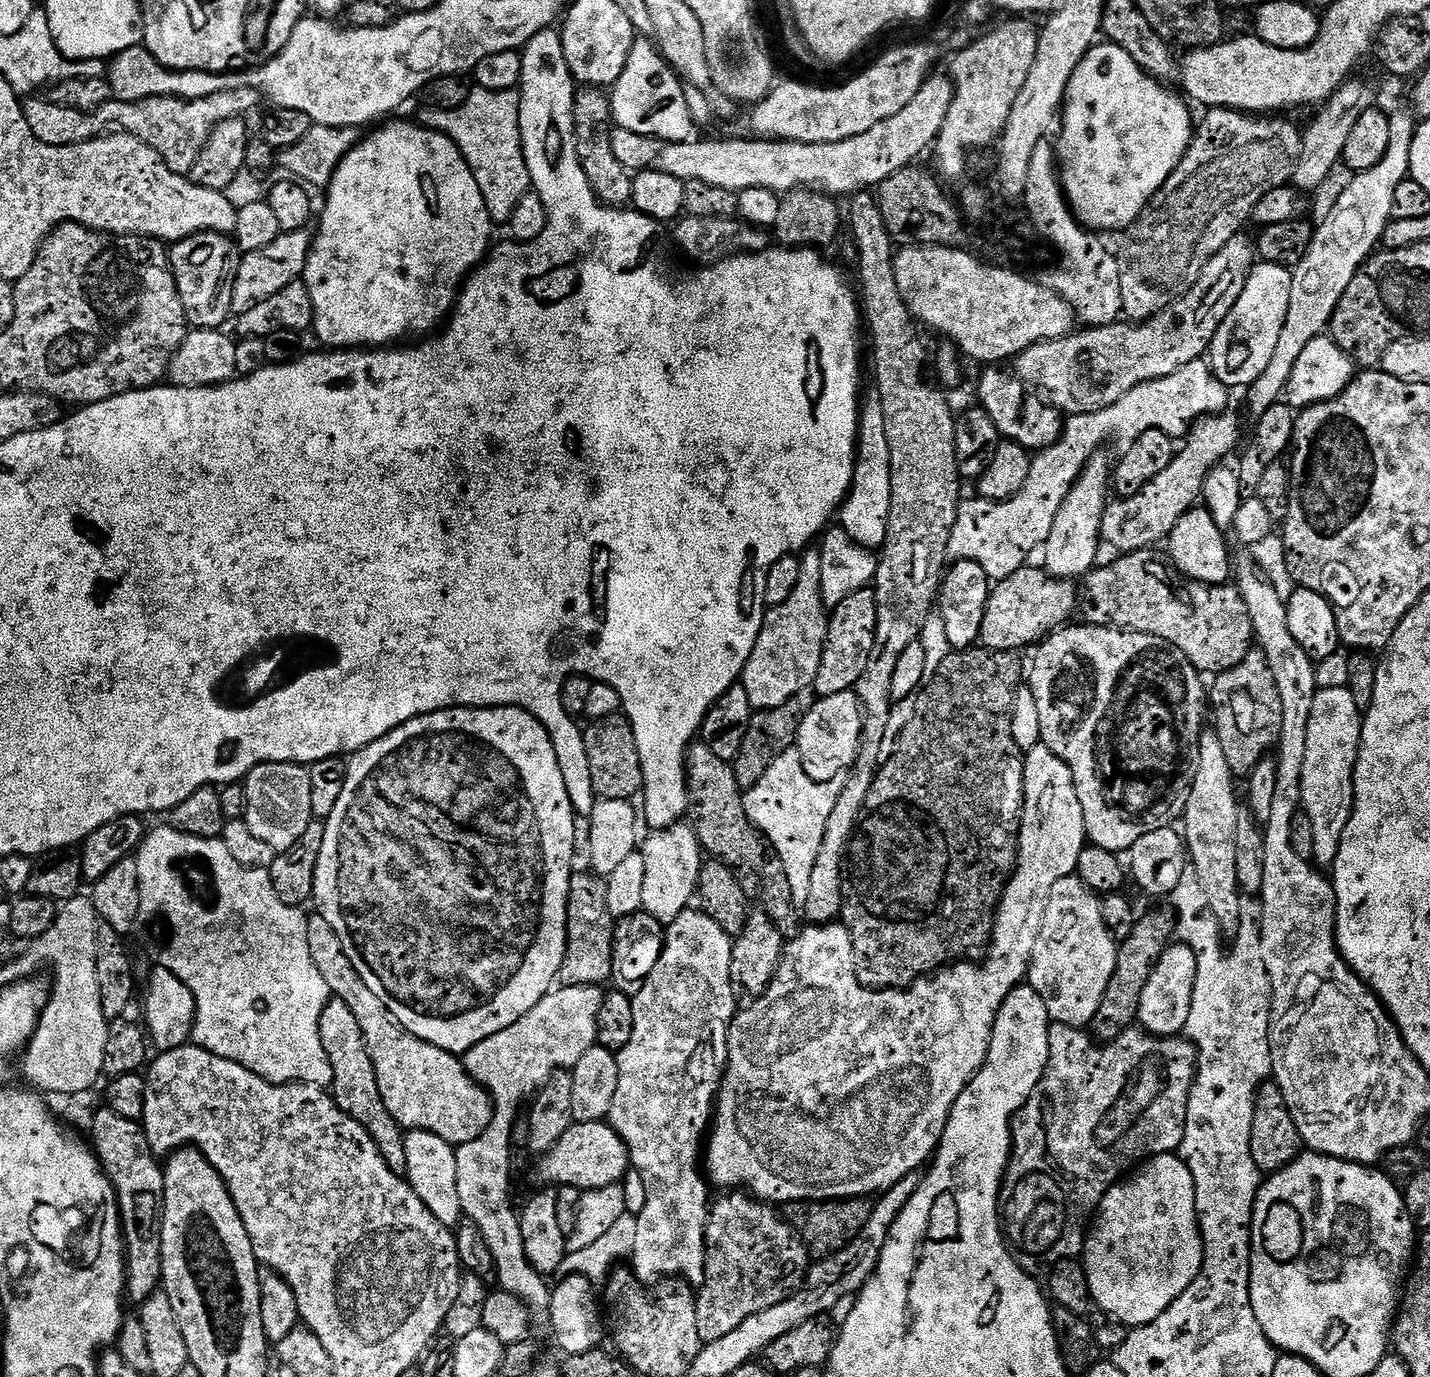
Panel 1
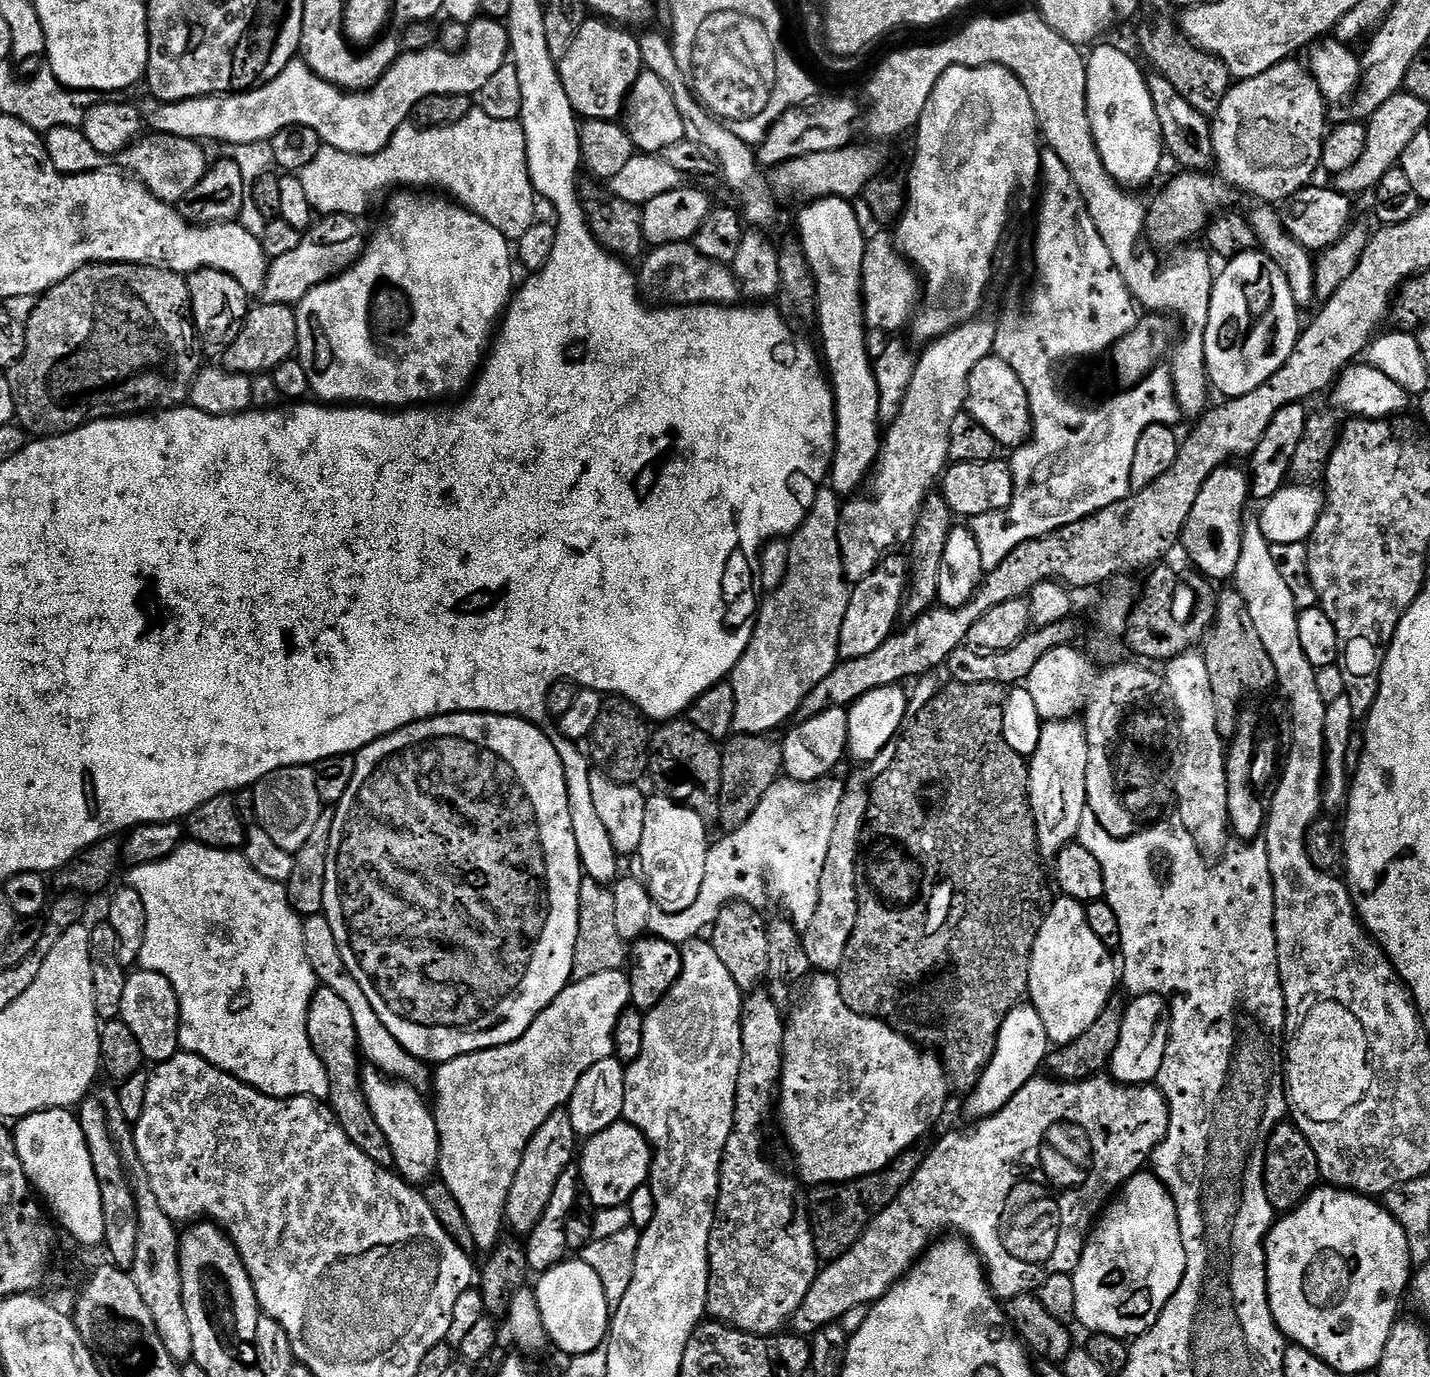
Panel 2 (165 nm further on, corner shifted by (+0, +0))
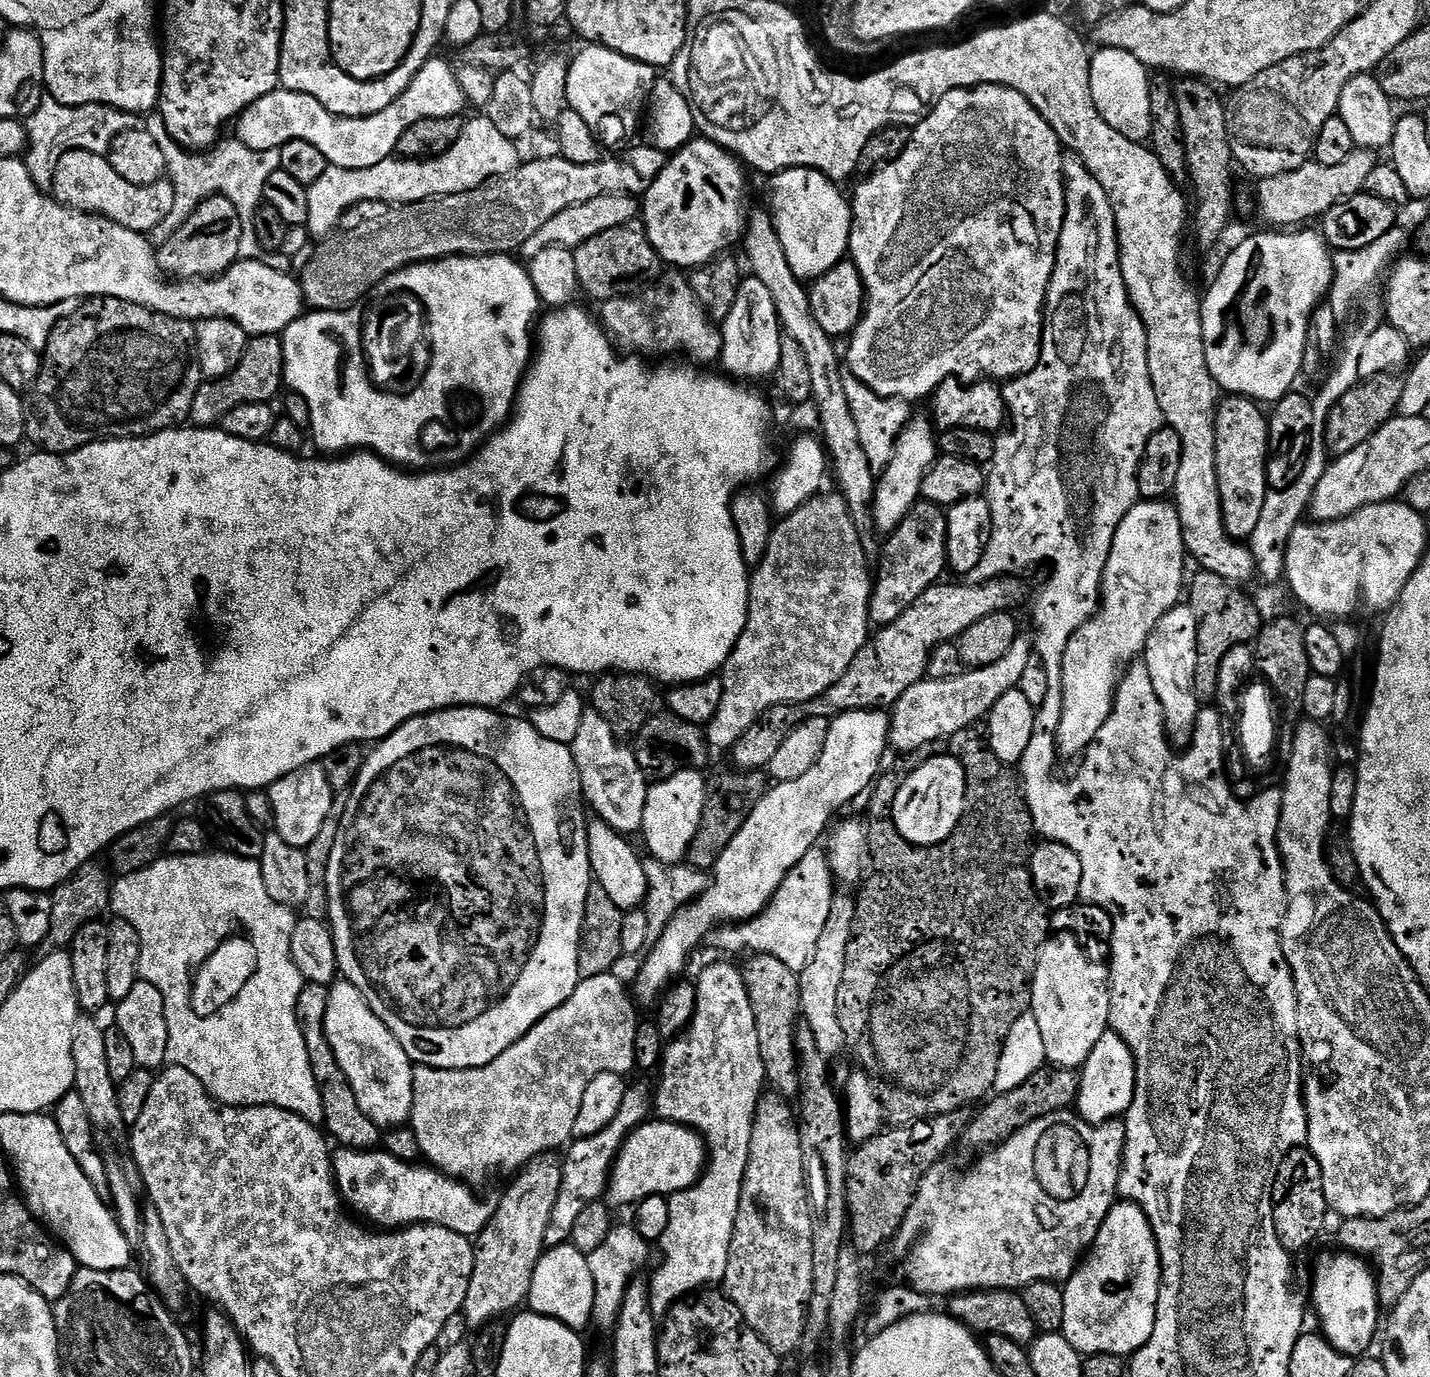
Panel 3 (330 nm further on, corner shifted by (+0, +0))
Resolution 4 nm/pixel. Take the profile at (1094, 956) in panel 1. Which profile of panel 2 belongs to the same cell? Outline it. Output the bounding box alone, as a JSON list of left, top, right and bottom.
[1027,895,1118,1045]

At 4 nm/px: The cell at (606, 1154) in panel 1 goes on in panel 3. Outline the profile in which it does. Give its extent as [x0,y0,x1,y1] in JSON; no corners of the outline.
[606,1118,706,1206]

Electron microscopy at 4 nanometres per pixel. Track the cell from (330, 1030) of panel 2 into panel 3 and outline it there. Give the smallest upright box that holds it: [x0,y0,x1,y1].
[296,983,382,1152]

